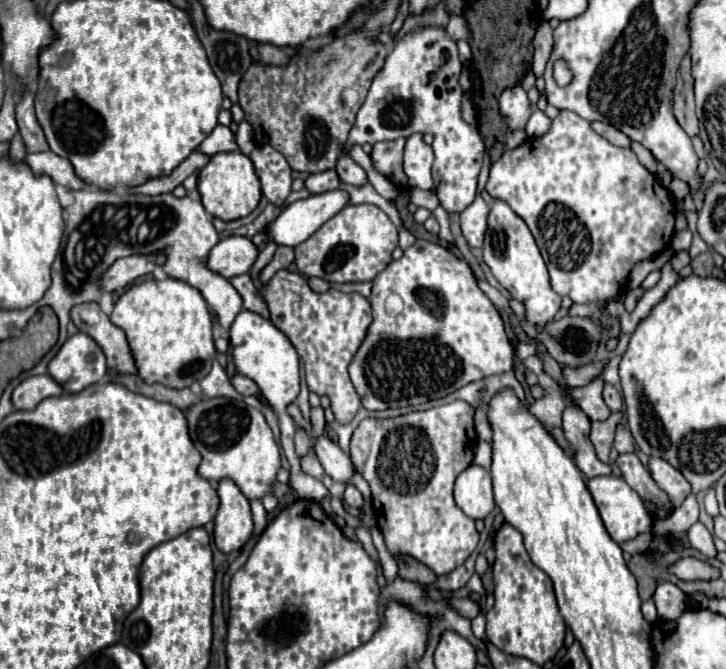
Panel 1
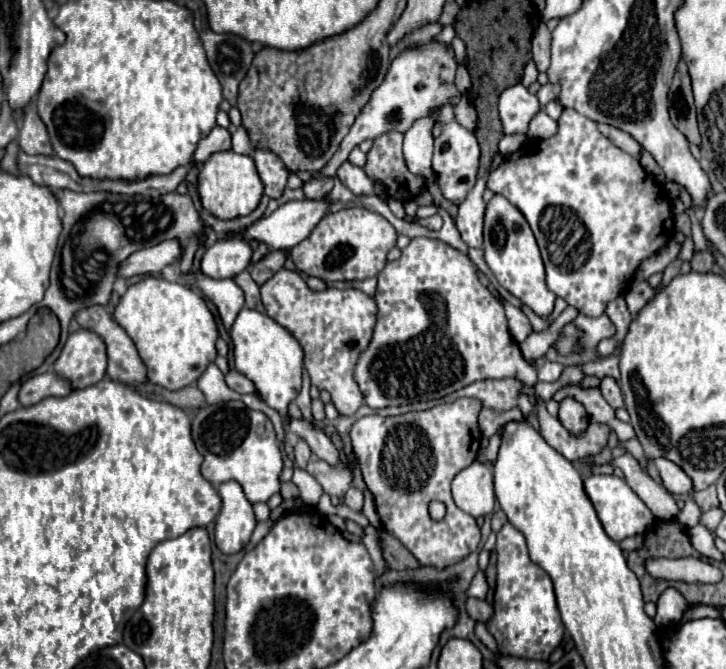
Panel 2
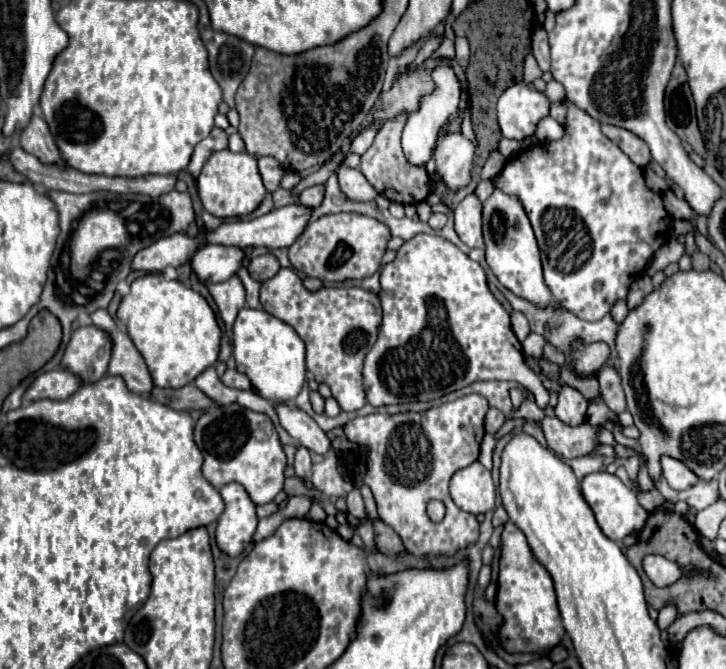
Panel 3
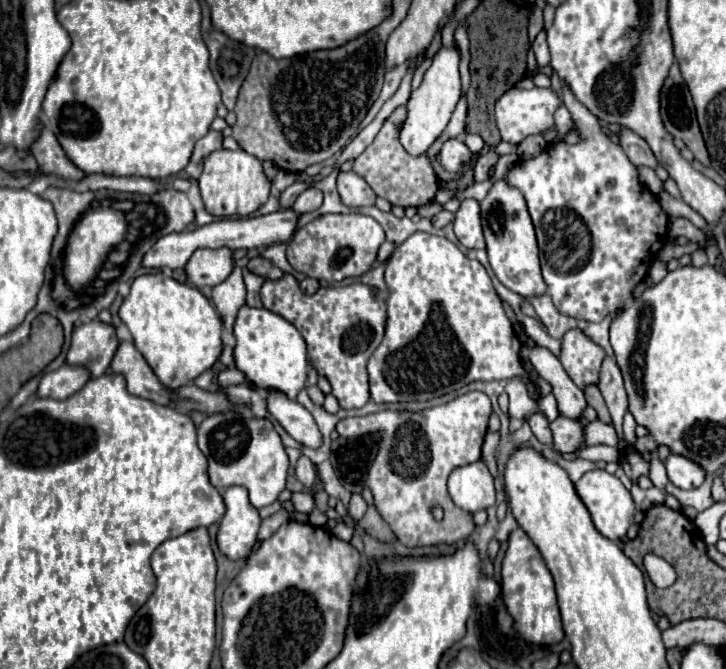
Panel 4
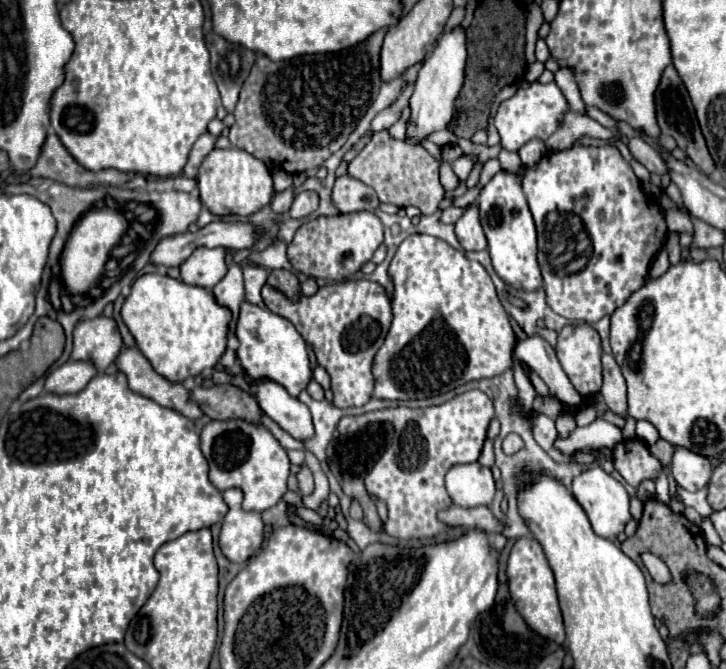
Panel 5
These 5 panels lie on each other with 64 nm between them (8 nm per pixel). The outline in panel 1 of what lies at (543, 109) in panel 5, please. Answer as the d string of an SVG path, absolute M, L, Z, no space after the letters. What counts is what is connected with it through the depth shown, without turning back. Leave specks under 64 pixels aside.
M522 86L506 88L500 94L500 112L508 118L510 130L518 130L518 128L526 126L526 122L532 114L532 108L530 108L528 96Z

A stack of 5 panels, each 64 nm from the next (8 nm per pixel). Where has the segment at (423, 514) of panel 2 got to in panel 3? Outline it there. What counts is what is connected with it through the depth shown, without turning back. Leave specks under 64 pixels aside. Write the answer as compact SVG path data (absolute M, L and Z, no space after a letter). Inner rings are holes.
M468 394L426 412L404 412L394 416L370 414L354 418L344 426L346 436L354 436L354 442L368 450L364 484L370 486L376 498L380 520L394 528L410 554L452 556L478 542L478 520L452 502L448 482L456 470L478 460L478 430L484 430L486 410L488 402L484 396ZM432 498L446 504L446 516L438 524L434 524L426 514L426 504Z

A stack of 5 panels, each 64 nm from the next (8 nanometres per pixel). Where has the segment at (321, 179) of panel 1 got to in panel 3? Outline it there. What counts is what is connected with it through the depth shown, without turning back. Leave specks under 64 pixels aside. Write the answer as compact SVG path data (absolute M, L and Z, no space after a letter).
M318 184L318 186L312 186L312 188L306 188L302 192L302 204L308 206L308 208L318 208L324 200L324 184Z

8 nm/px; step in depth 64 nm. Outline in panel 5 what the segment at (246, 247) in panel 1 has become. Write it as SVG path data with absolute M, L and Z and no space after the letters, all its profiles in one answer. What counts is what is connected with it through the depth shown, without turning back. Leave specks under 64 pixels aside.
M196 248L196 252L192 252L192 256L180 266L182 282L202 288L216 286L226 270L226 248Z

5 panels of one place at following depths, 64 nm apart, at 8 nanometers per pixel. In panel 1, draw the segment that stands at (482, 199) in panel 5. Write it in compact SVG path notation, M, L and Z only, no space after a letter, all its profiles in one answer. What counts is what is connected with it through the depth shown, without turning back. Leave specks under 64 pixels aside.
M494 200L488 216L488 230L484 238L484 262L490 266L494 278L510 292L510 296L524 304L526 320L532 326L544 326L558 314L562 296L556 294L550 286L550 276L542 254L526 222L518 214L514 214L512 208L502 200Z

